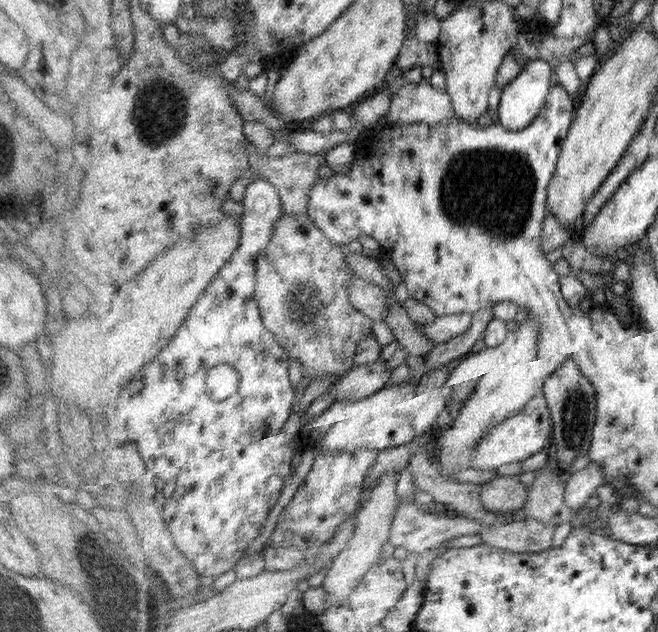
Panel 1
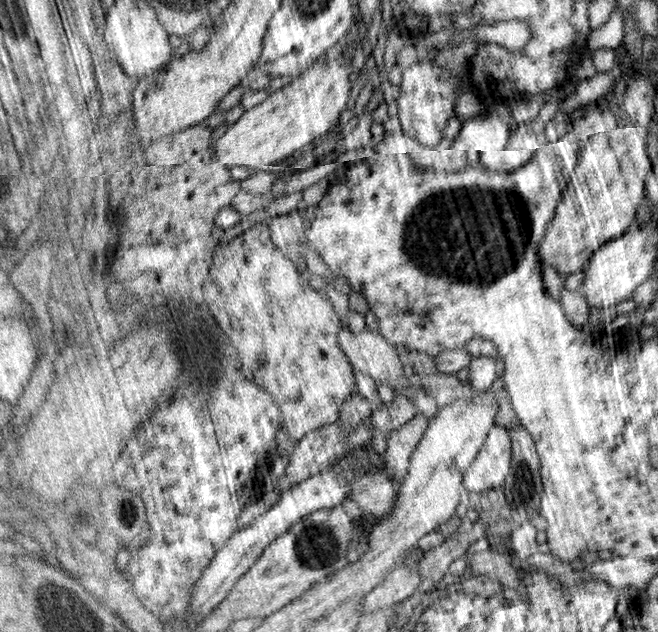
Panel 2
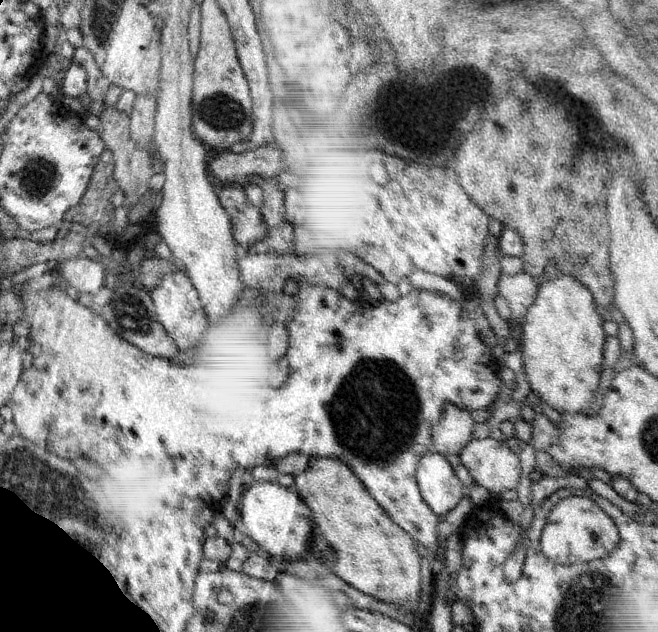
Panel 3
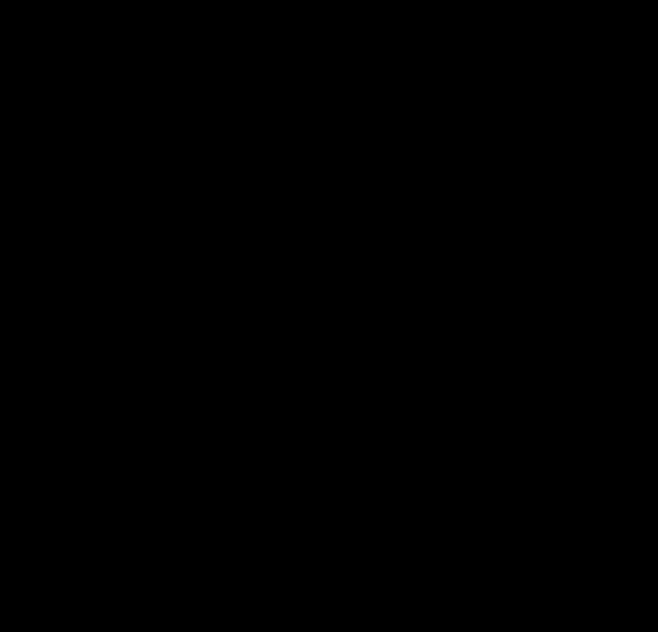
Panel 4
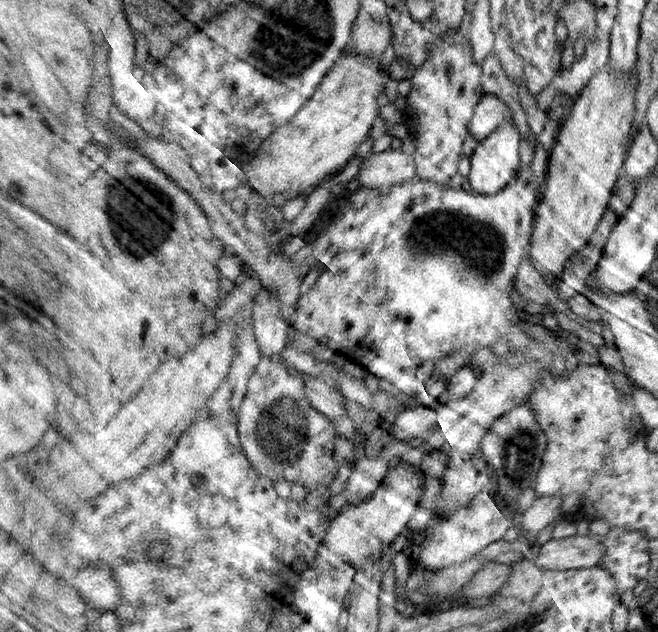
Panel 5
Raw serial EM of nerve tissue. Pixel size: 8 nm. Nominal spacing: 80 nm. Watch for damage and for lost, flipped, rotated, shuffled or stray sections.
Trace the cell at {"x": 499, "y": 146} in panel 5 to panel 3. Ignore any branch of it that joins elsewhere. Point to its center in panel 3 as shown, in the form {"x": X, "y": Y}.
{"x": 439, "y": 488}

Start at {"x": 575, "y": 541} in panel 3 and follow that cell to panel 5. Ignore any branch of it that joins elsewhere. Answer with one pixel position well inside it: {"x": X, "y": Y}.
{"x": 420, "y": 0}

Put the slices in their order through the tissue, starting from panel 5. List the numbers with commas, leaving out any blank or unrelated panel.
5, 1, 2, 3

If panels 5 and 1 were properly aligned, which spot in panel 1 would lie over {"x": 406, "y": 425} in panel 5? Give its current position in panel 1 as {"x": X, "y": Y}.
{"x": 427, "y": 332}

